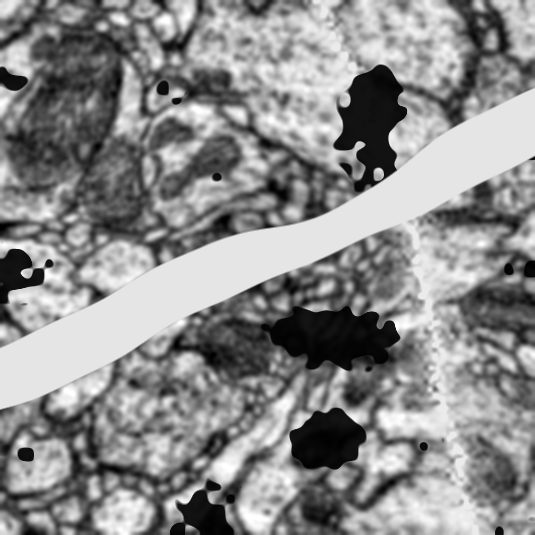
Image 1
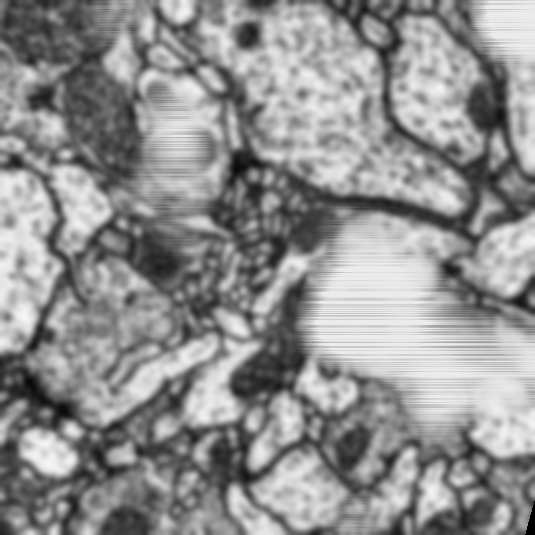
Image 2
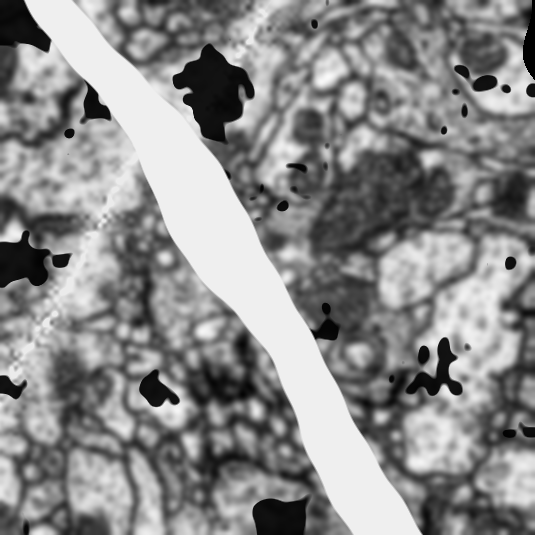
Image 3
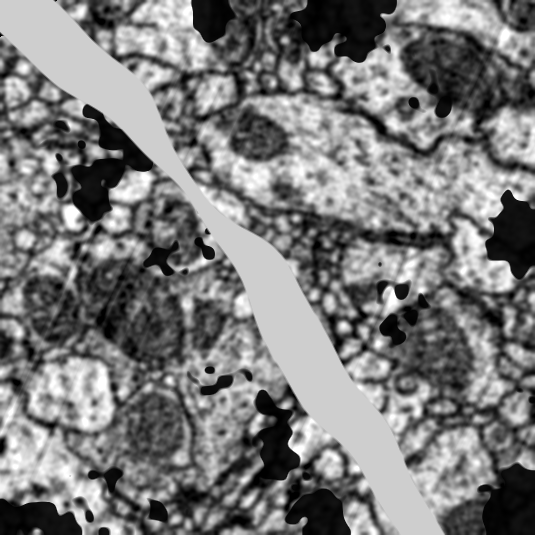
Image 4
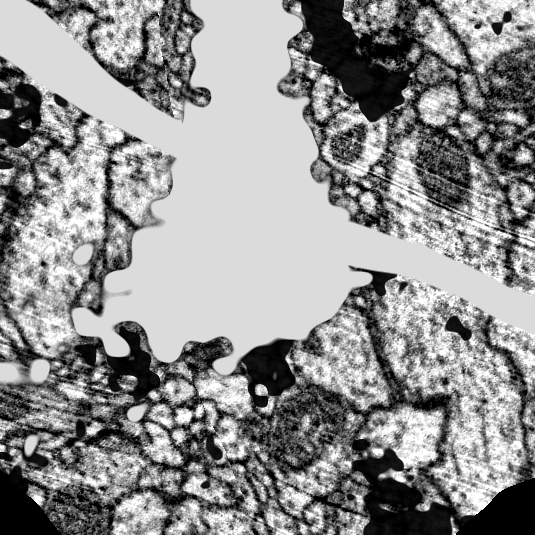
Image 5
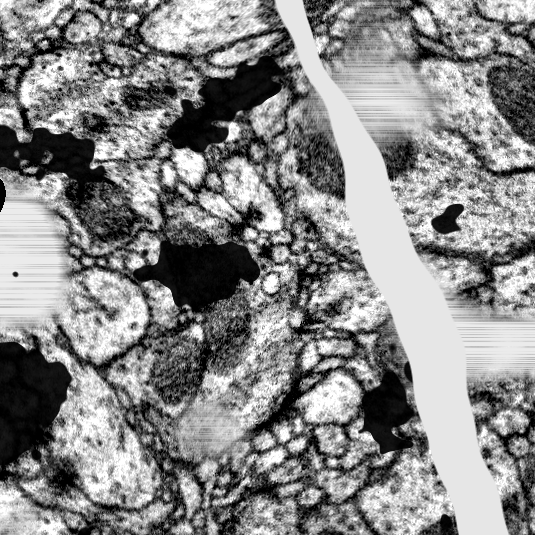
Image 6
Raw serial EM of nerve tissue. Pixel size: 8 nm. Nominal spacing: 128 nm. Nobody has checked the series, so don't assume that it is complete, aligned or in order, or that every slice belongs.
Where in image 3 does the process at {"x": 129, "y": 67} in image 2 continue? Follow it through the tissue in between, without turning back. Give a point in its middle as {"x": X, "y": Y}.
{"x": 303, "y": 238}

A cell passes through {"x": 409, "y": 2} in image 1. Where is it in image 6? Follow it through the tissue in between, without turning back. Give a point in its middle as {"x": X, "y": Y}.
{"x": 517, "y": 119}

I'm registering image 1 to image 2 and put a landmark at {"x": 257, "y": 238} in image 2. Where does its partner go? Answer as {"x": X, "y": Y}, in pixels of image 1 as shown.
{"x": 324, "y": 304}

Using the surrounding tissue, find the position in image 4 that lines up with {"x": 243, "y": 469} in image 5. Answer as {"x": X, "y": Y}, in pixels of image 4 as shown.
{"x": 436, "y": 424}

